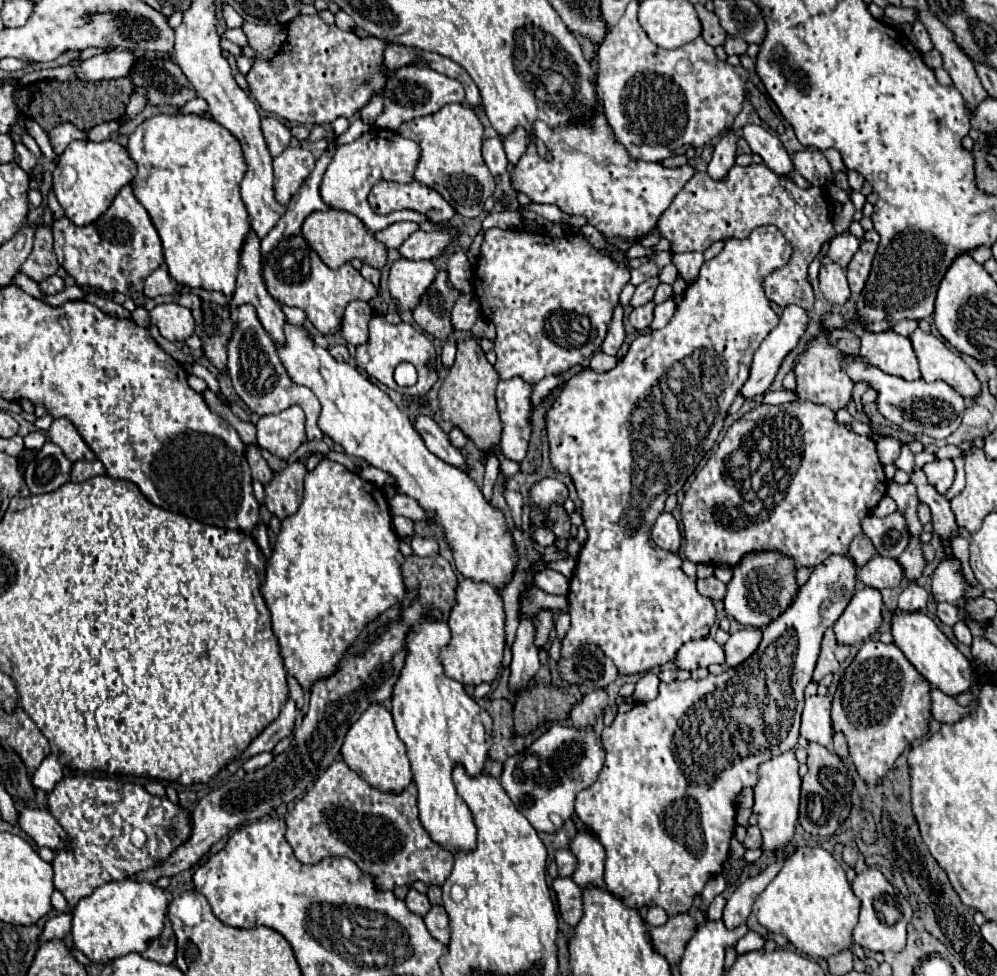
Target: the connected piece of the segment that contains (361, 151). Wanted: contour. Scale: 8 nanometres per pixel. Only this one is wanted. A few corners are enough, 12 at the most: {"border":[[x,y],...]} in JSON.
{"border":[[371,128],[337,148],[321,182],[327,206],[369,232],[425,222],[413,210],[377,216],[381,180],[413,182],[421,148]]}

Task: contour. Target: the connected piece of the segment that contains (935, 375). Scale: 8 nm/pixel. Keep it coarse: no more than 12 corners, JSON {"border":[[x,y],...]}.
{"border":[[915,328],[909,336],[925,382],[943,380],[963,398],[981,384],[961,354]]}

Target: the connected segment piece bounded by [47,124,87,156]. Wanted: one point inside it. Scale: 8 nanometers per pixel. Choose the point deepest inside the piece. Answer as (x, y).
(60, 137)

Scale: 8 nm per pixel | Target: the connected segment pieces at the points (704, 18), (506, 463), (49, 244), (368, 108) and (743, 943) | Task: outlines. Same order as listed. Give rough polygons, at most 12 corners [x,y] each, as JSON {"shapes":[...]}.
{"shapes":[[[695,4],[703,24],[701,38],[709,46],[721,46],[727,32],[715,12]],[[501,452],[497,458],[501,462],[501,472],[513,476],[519,472],[519,462],[507,460]],[[41,226],[21,272],[41,282],[57,272],[53,234]],[[374,94],[360,117],[374,124],[384,108],[383,97]],[[747,932],[737,944],[737,954],[761,950],[765,936]]]}

